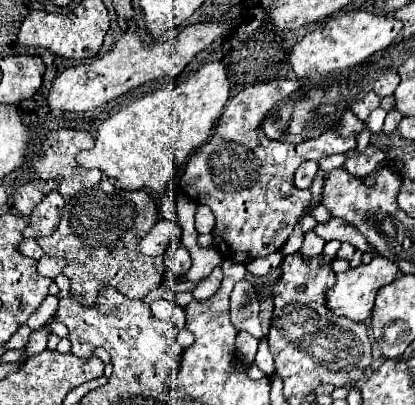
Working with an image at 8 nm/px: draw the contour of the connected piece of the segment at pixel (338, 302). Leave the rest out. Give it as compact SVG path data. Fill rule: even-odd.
M373 256L373 260L369 264L361 264L361 266L353 268L353 270L337 274L335 286L327 292L327 306L329 306L329 310L333 310L337 316L345 316L345 318L355 320L355 322L367 320L371 316L377 290L381 290L385 284L391 284L395 280L397 272L399 272L397 264L389 262L387 258Z

